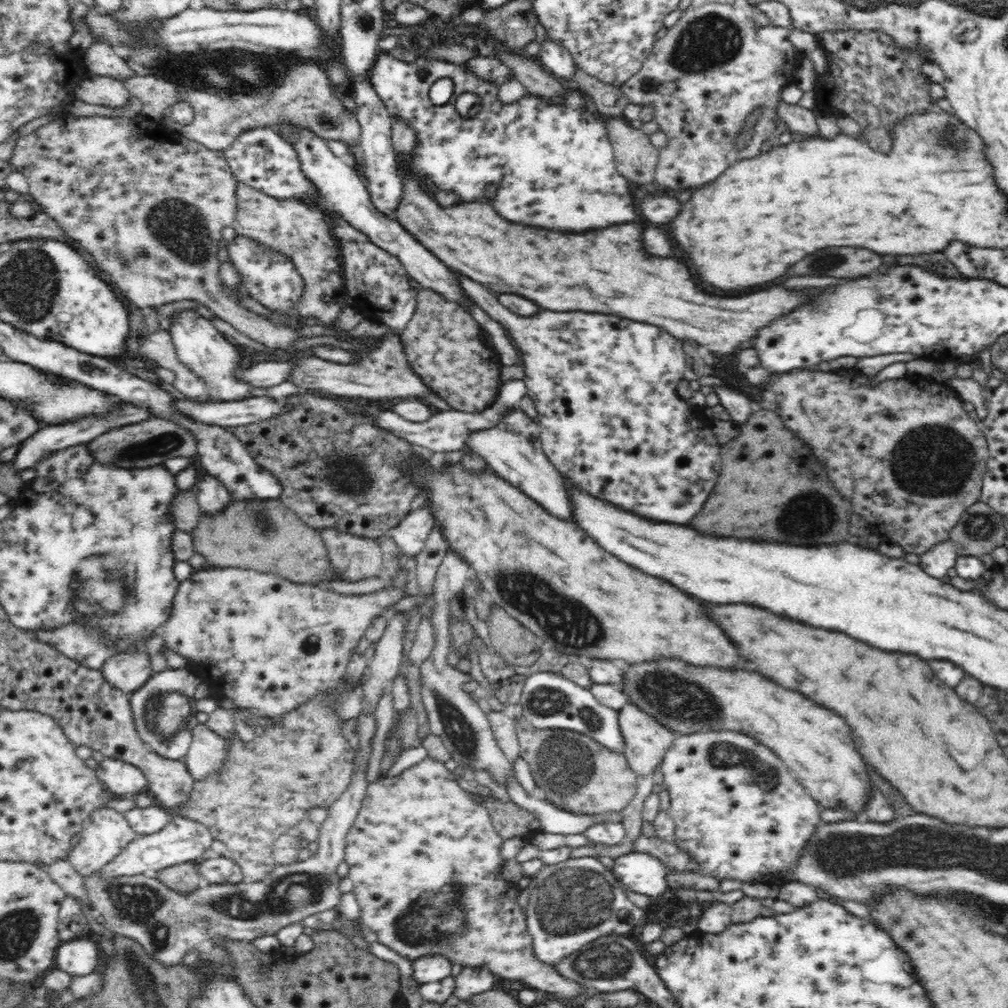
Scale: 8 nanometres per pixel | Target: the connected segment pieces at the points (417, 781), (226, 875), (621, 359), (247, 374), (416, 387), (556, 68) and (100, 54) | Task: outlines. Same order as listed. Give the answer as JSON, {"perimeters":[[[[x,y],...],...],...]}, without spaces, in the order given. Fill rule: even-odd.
{"perimeters":[[[[429,756],[409,769],[405,769],[398,776],[380,777],[368,784],[366,796],[362,800],[362,806],[358,810],[358,816],[354,820],[350,832],[347,834],[346,847],[344,847],[344,861],[348,863],[348,876],[353,882],[352,892],[359,904],[359,920],[366,929],[372,930],[377,934],[377,941],[400,956],[411,960],[425,957],[428,955],[443,954],[452,961],[452,964],[460,964],[464,967],[486,967],[490,969],[496,978],[502,977],[510,980],[519,980],[525,986],[548,993],[570,1002],[584,994],[584,986],[562,974],[558,974],[556,968],[551,964],[542,962],[535,956],[533,951],[533,938],[527,932],[527,915],[522,913],[518,905],[518,895],[521,889],[516,884],[510,884],[502,878],[502,866],[500,849],[503,839],[498,835],[494,828],[490,815],[485,806],[477,802],[473,795],[466,792],[460,785],[460,779],[446,767],[443,762],[438,762]]],[[[228,855],[200,859],[197,862],[197,867],[204,883],[224,884],[224,882],[228,882],[229,884],[240,884],[245,880],[241,868]]],[[[454,273],[463,292],[494,320],[499,321],[507,330],[507,333],[514,338],[514,342],[520,350],[522,362],[524,362],[525,375],[523,381],[527,386],[527,395],[534,401],[537,408],[537,416],[541,426],[539,437],[543,451],[563,478],[567,478],[578,490],[594,498],[612,502],[614,506],[621,506],[622,510],[629,510],[642,518],[654,522],[669,522],[670,524],[690,522],[700,512],[700,508],[704,506],[704,502],[708,500],[708,496],[710,496],[717,483],[721,471],[721,451],[720,444],[715,436],[706,436],[706,444],[704,444],[702,436],[696,436],[702,428],[694,428],[694,424],[698,424],[698,421],[700,421],[700,424],[704,424],[707,420],[704,419],[704,415],[701,415],[699,410],[684,401],[677,392],[677,384],[683,379],[682,376],[684,376],[684,370],[686,370],[686,356],[684,356],[682,344],[676,338],[672,338],[668,332],[662,332],[656,326],[642,324],[642,322],[632,322],[632,320],[626,320],[626,318],[616,318],[616,316],[606,314],[576,312],[576,310],[572,310],[572,312],[550,312],[550,310],[542,312],[540,310],[540,314],[536,314],[536,316],[514,314],[496,299],[489,288],[465,277],[462,273]]],[[[260,362],[249,368],[242,367],[235,374],[242,382],[247,382],[254,388],[270,388],[274,384],[280,384],[288,378],[292,366],[288,362]]],[[[390,334],[386,340],[380,344],[378,350],[366,354],[360,358],[358,364],[342,366],[342,364],[332,364],[320,358],[288,358],[288,362],[294,364],[294,370],[290,374],[290,382],[300,388],[314,388],[314,390],[324,390],[328,394],[336,396],[358,396],[358,398],[396,398],[396,396],[425,396],[434,393],[429,386],[414,372],[406,360],[406,354],[397,334]]],[[[546,37],[540,43],[538,58],[545,70],[556,78],[574,80],[574,71],[577,69],[570,51],[566,50],[560,42]]],[[[94,41],[82,52],[81,59],[90,73],[110,77],[122,83],[139,73],[139,70],[114,53],[112,45],[106,41]]]]}

